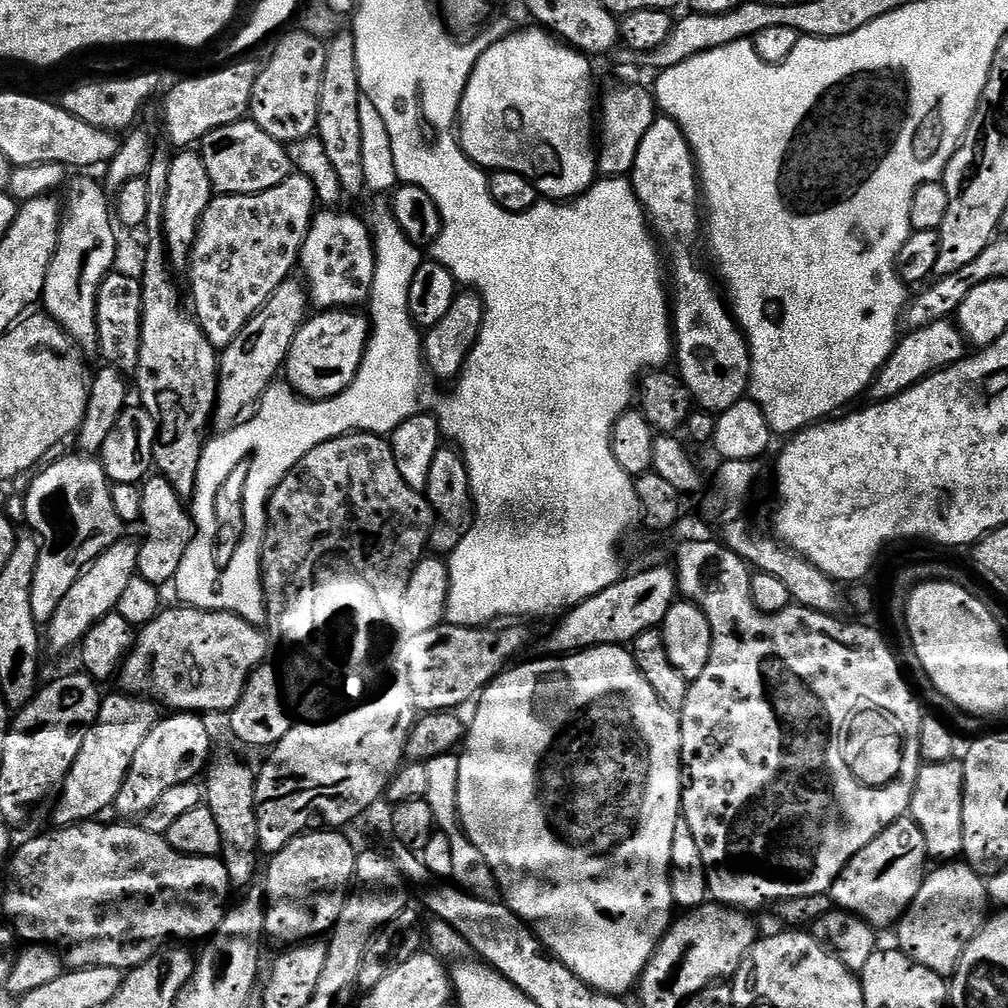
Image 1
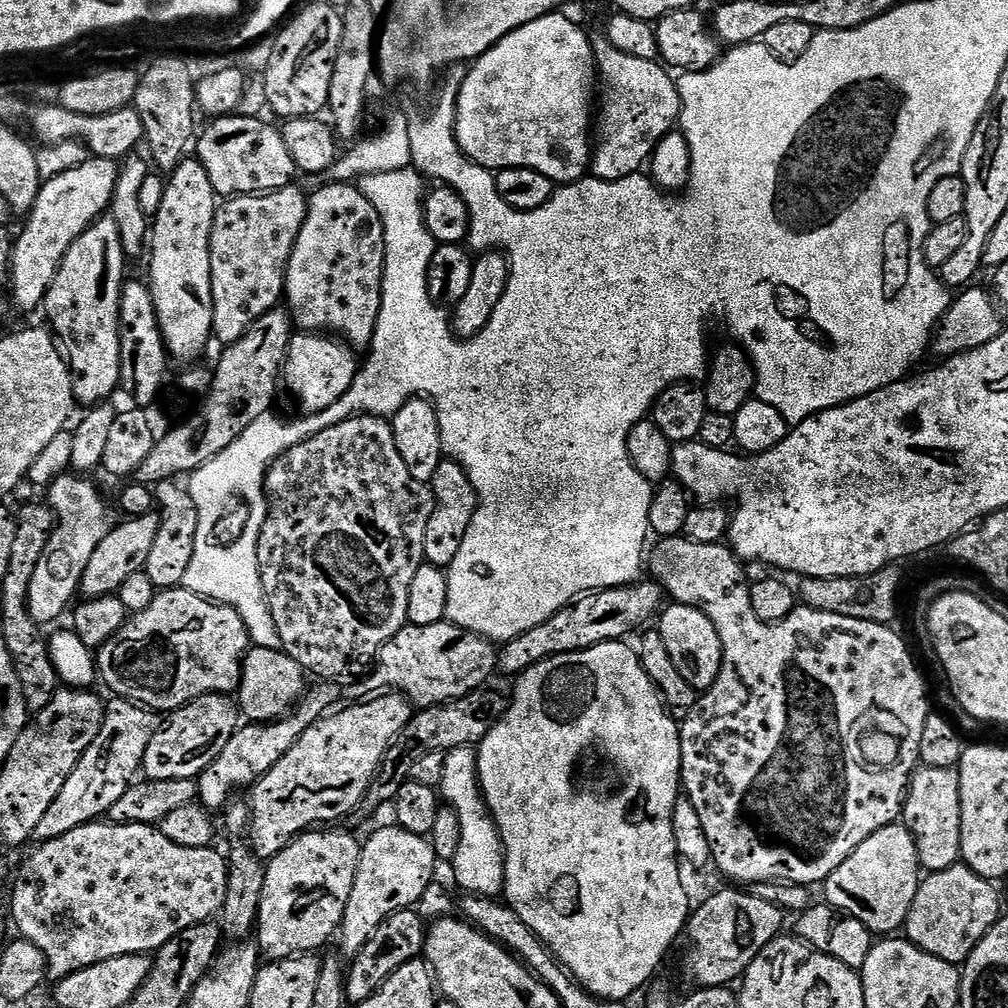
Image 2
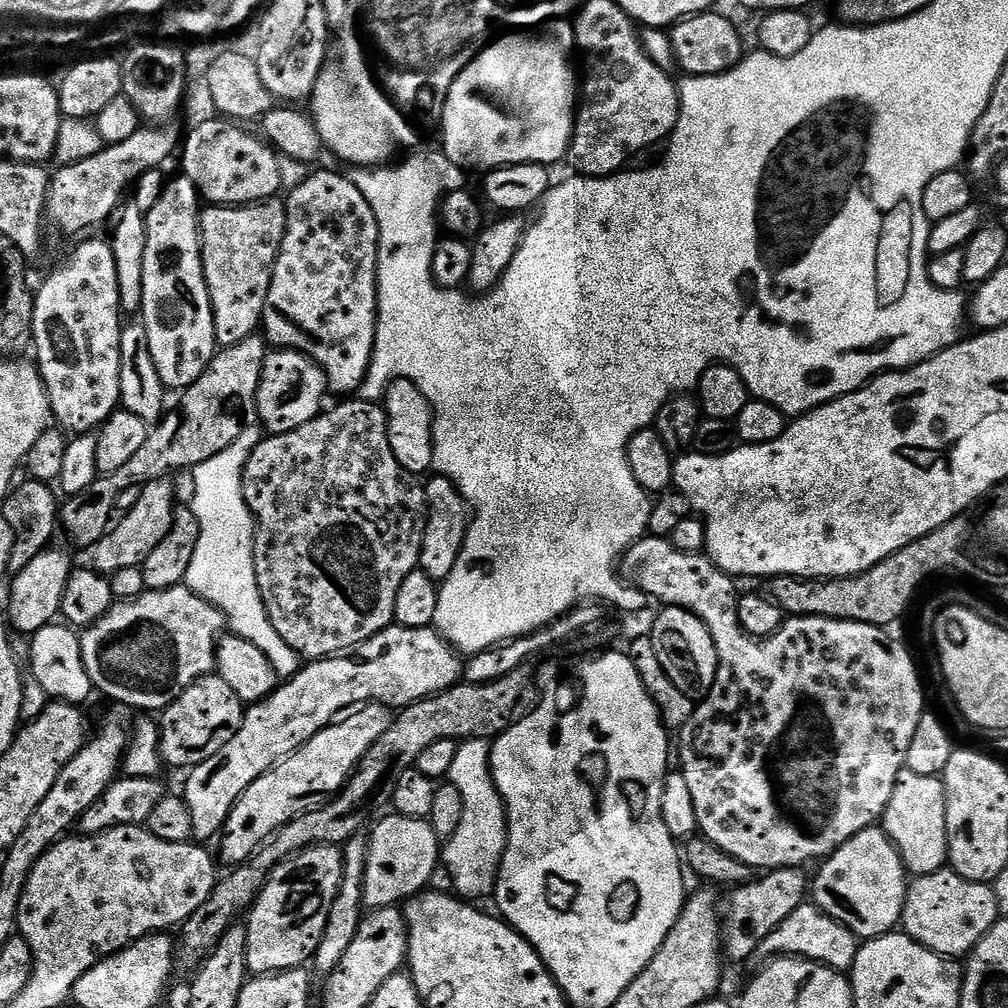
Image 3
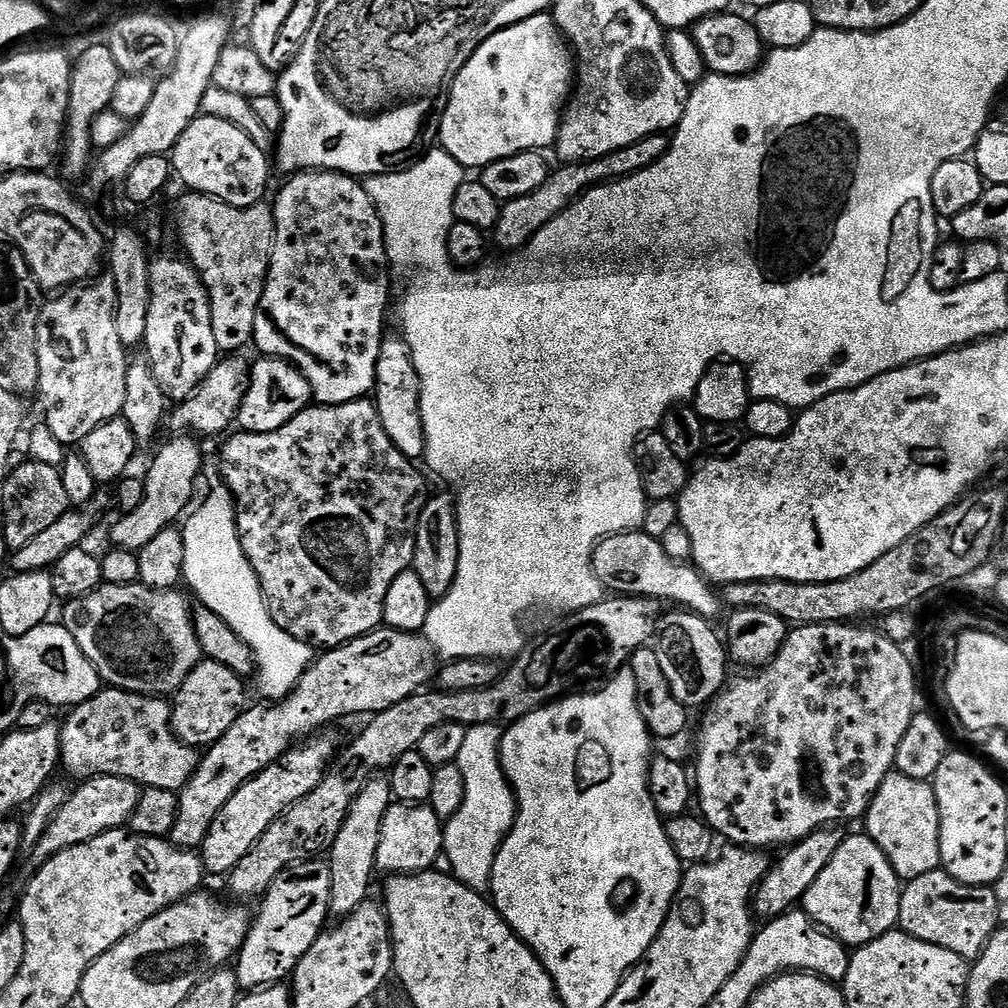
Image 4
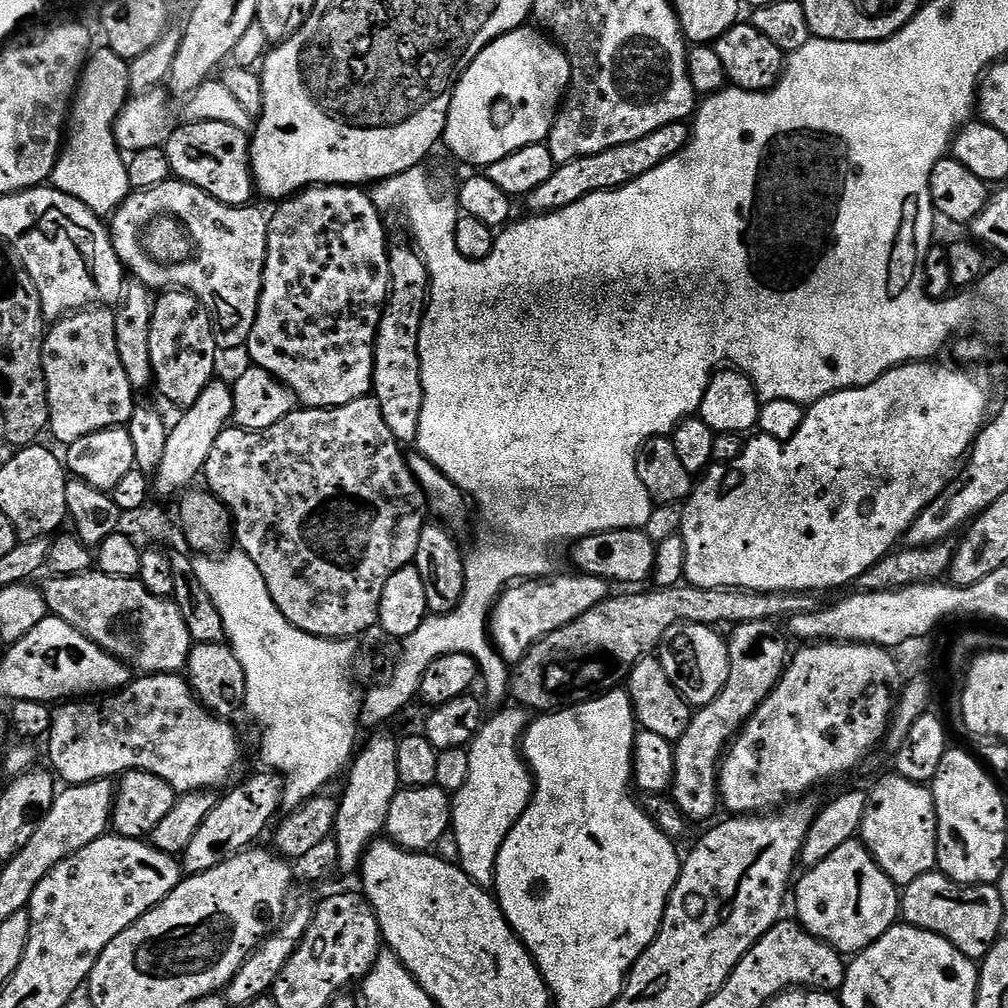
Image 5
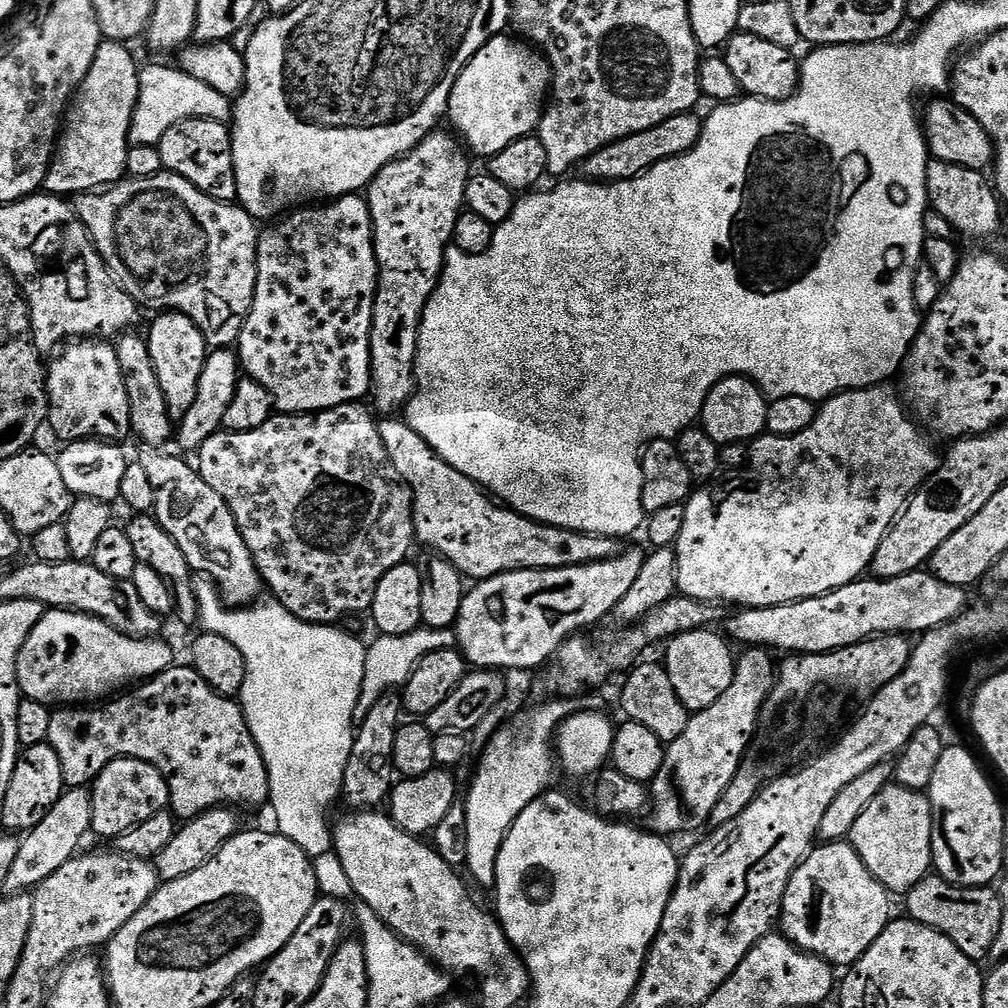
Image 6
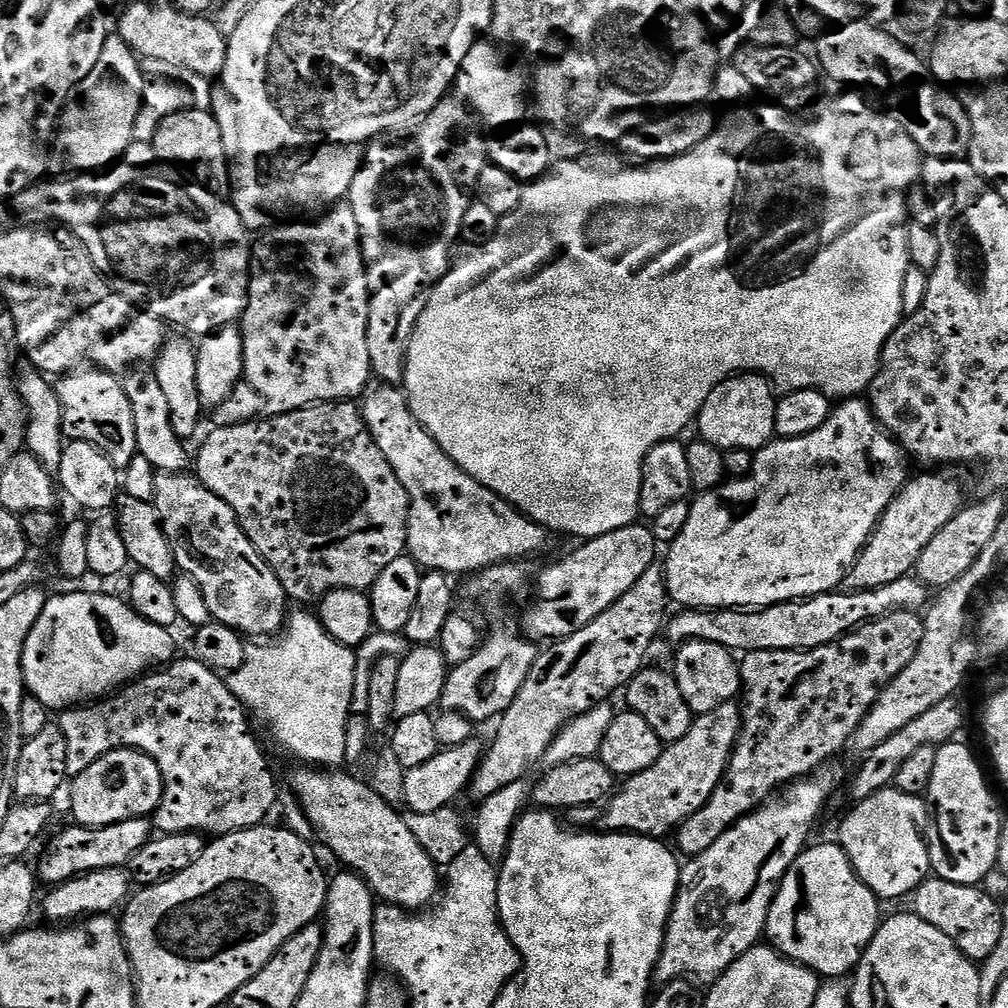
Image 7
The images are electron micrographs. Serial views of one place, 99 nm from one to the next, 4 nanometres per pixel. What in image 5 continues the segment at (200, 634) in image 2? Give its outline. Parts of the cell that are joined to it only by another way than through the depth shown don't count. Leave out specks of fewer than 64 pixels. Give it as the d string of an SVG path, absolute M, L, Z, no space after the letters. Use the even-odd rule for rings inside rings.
M99 570L77 576L52 576L42 585L51 615L57 616L102 650L140 674L185 671L193 640L175 599L155 596L139 578L114 578Z

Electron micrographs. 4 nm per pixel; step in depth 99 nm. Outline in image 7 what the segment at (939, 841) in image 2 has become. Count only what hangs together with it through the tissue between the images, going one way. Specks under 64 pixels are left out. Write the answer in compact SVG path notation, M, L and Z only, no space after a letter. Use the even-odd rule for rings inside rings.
M889 786L859 801L855 807L840 824L838 843L850 858L858 878L884 902L907 892L915 893L916 887L929 879L932 866L926 839L930 828L929 805L921 797L902 794L895 786Z

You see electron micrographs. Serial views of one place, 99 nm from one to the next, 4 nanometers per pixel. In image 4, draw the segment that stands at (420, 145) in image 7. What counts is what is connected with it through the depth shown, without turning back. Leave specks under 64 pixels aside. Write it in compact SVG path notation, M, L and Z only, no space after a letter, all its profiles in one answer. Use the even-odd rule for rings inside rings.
M385 339L383 346L380 347L374 403L378 410L378 418L382 418L382 426L386 429L386 434L390 434L390 442L394 442L398 450L402 450L407 460L419 461L424 455L426 446L424 419L420 413L420 379L418 370L414 370L410 350L403 339Z

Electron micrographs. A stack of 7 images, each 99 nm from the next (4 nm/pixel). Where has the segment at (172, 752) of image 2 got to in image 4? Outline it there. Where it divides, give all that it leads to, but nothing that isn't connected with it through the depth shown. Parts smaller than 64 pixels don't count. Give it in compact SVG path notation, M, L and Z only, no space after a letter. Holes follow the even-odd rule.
M207 658L201 659L199 664L190 670L186 682L174 694L172 706L172 728L176 737L190 748L197 750L207 749L218 742L238 718L249 703L244 693L245 681L230 666Z

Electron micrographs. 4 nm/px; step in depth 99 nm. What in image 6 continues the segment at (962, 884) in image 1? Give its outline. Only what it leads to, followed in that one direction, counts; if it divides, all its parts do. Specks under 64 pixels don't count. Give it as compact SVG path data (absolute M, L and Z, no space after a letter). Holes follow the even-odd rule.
M929 874L922 882L918 882L918 886L908 891L906 900L908 900L907 915L911 919L950 938L950 942L954 942L954 946L958 946L958 950L962 950L966 958L984 962L984 959L987 961L991 957L994 938L998 938L998 930L1002 926L1002 902L1000 893L995 887L963 888L960 884L952 884L949 880L944 880L938 874Z

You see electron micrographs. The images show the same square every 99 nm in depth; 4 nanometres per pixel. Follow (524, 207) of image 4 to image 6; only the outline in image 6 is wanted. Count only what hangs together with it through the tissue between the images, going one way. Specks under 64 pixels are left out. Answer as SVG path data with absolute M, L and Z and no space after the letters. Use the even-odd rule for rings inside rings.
M695 111L683 112L666 118L666 122L658 126L650 126L650 130L642 130L618 142L610 142L610 146L602 146L602 150L590 154L582 162L583 175L593 182L632 180L635 176L643 176L658 162L691 152L700 141L700 135L704 129L704 120L696 115Z

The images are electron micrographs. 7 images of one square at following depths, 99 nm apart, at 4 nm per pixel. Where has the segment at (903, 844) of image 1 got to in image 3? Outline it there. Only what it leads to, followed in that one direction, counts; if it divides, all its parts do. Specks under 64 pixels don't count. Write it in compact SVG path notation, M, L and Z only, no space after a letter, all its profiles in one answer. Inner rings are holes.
M873 826L854 834L837 852L832 853L819 865L820 873L810 884L810 896L817 908L846 925L861 941L885 936L901 923L904 915L904 896L910 883L904 864L892 845L892 840L884 833L883 827Z

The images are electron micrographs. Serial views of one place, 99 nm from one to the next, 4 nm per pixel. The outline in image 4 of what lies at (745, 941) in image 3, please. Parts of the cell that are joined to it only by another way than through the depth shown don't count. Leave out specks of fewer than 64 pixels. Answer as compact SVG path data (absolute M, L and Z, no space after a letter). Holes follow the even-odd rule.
M836 826L819 828L814 834L807 836L805 840L789 847L783 853L780 861L773 863L768 869L767 876L760 881L759 888L754 893L754 912L761 921L773 920L775 916L781 916L793 911L803 901L806 890L814 886L818 874L830 866L830 858L838 854L838 846L844 841L845 833Z

